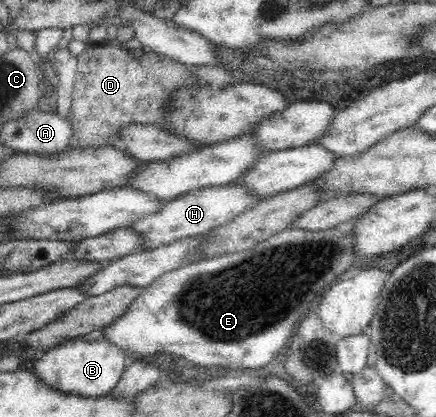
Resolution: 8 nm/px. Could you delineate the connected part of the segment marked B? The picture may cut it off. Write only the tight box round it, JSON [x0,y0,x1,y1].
[31,337,129,398]

